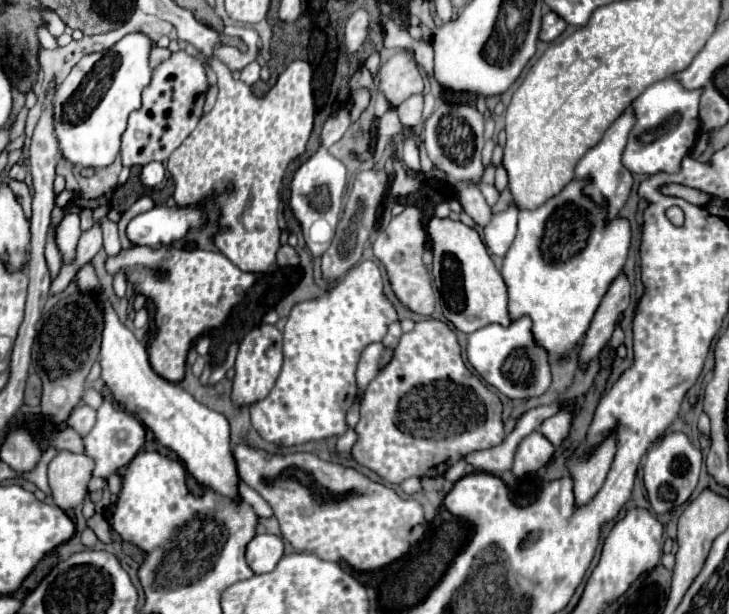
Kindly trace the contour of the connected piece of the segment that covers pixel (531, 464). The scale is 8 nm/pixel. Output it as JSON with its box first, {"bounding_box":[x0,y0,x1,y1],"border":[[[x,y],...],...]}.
{"bounding_box":[512,431,554,477],"border":[[[534,431],[520,441],[514,455],[512,473],[516,477],[522,477],[526,473],[536,473],[552,459],[552,455],[554,455],[552,443],[540,431]]]}

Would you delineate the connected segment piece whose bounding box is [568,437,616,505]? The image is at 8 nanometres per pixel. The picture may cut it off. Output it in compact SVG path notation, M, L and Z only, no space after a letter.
M608 437L598 449L592 451L592 455L588 459L584 459L582 455L576 457L576 461L570 461L570 475L574 479L574 495L576 495L576 503L584 505L588 503L598 489L602 487L610 463L614 459L614 437Z

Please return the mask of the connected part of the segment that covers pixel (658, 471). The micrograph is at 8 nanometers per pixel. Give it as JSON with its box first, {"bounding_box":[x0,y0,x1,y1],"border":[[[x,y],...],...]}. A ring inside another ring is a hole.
{"bounding_box":[642,433,702,513],"border":[[[684,433],[664,435],[656,447],[652,447],[642,463],[644,485],[648,491],[648,501],[656,513],[666,513],[672,507],[682,505],[694,491],[702,467],[702,453],[688,441]]]}

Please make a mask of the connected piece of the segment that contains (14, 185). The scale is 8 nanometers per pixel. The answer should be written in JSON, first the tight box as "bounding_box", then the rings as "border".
{"bounding_box":[10,181,32,219],"border":[[[10,181],[10,189],[12,189],[12,193],[14,193],[16,201],[22,205],[24,215],[30,219],[30,215],[32,215],[32,209],[30,209],[30,205],[32,205],[32,195],[30,195],[30,191],[28,191],[26,183],[20,183],[20,181]]]}

